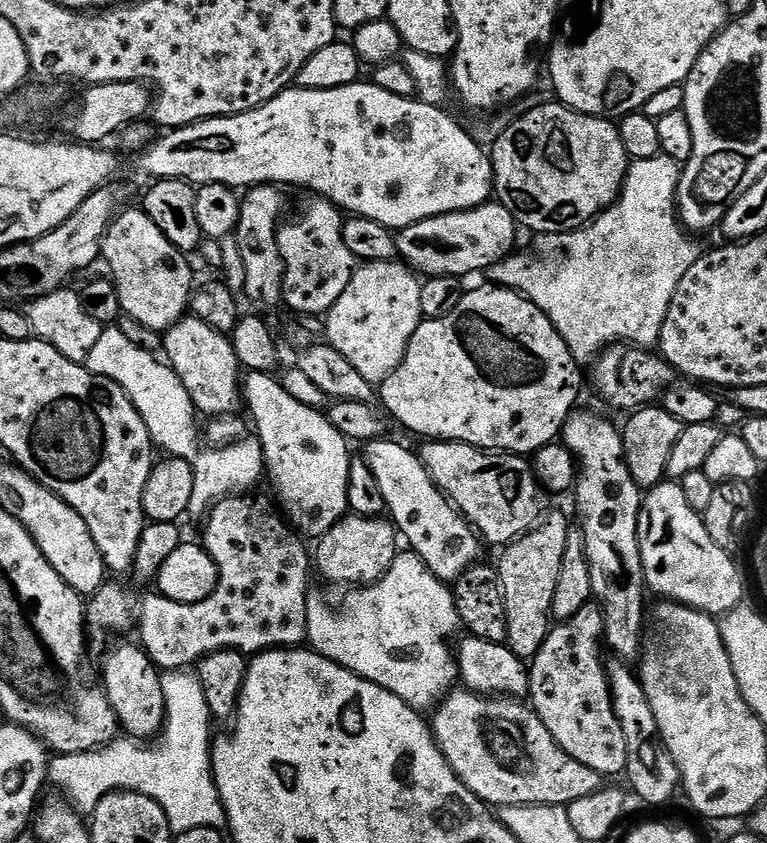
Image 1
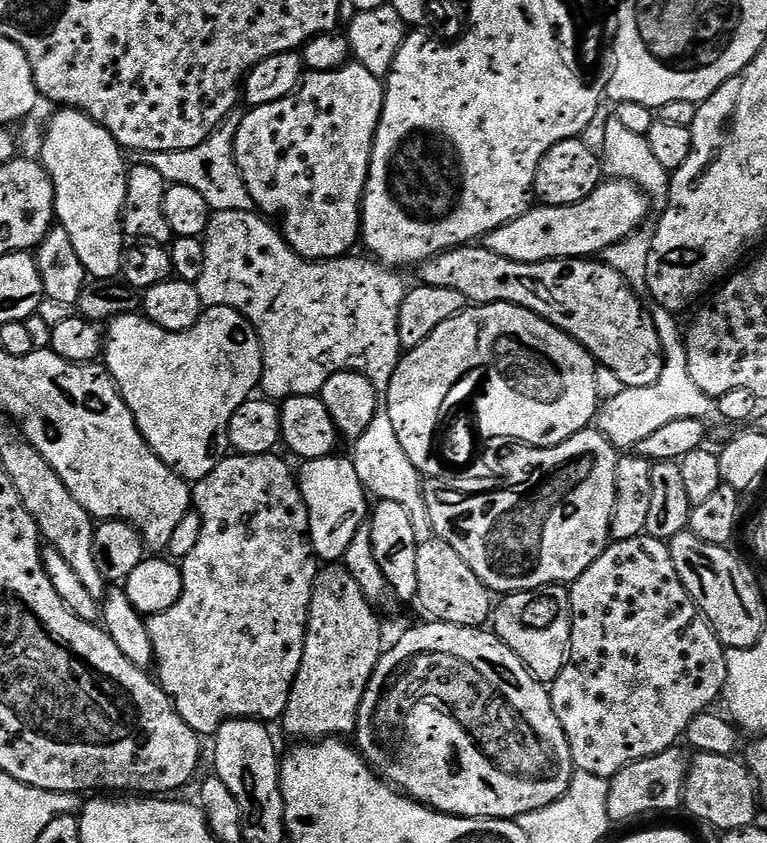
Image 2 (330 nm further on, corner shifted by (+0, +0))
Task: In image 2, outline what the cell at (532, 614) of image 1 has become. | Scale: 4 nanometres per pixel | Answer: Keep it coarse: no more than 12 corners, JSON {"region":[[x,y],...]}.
{"region":[[547,584],[494,608],[498,639],[551,686],[568,661],[570,592]]}

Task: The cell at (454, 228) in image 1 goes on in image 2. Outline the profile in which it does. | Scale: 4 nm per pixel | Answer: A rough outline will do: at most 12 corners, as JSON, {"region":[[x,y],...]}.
{"region":[[605,179],[582,202],[533,206],[485,236],[514,262],[602,254],[650,198]]}

